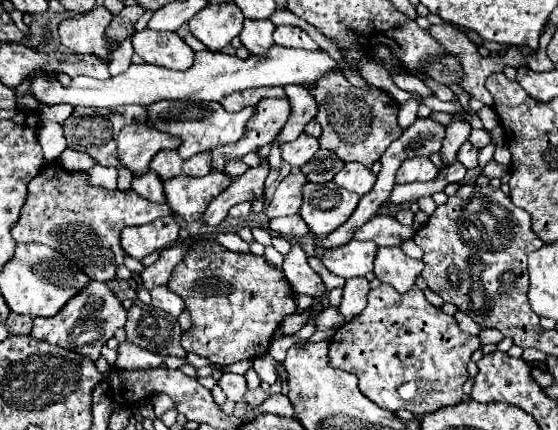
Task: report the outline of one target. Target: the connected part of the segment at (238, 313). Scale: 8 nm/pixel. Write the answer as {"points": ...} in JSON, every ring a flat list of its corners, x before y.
{"points":[[213,240,197,242,191,248,187,258,175,268,173,276,169,278,169,288,183,298,187,310,191,312,193,326,183,332,181,344,187,352,205,356,215,364,235,364,239,360,253,360,269,354,269,346,279,324,285,316,297,312,297,294,291,292,291,284,287,284,283,268,273,268,267,264,265,256,257,256,253,252,231,252]]}

